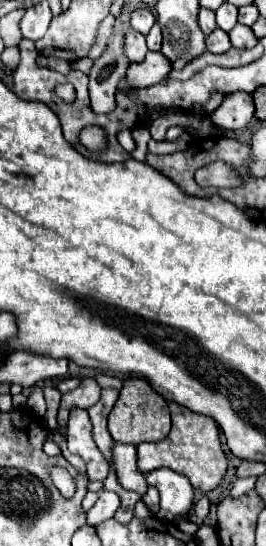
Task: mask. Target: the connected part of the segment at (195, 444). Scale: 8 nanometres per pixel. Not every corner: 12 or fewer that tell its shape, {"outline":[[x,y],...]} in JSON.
{"outline":[[170,402],[172,430],[138,444],[138,470],[166,466],[214,490],[226,456],[214,420]]}

